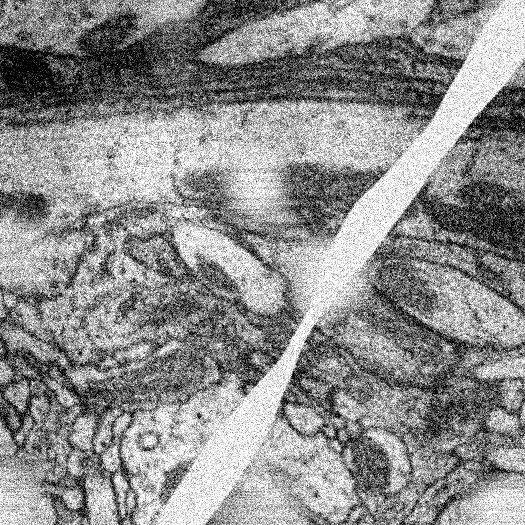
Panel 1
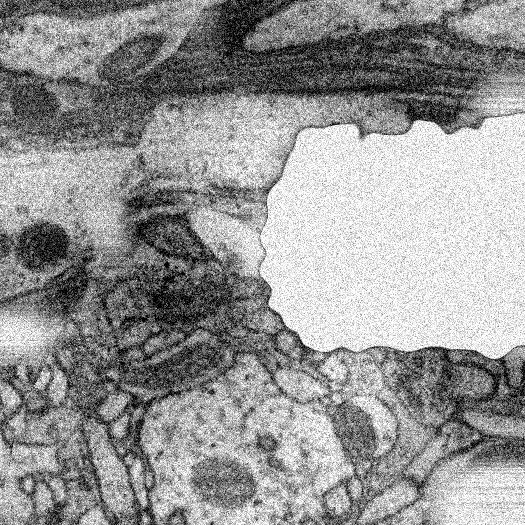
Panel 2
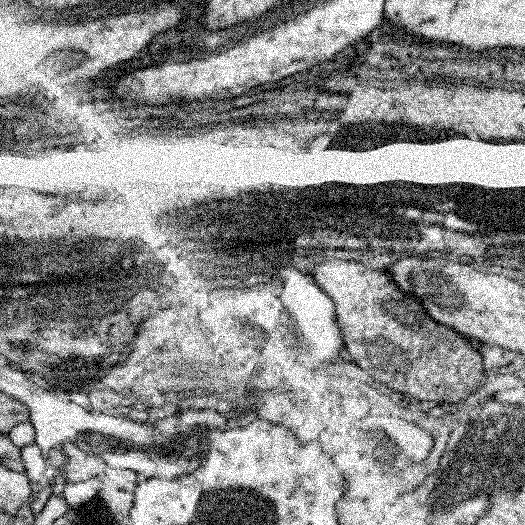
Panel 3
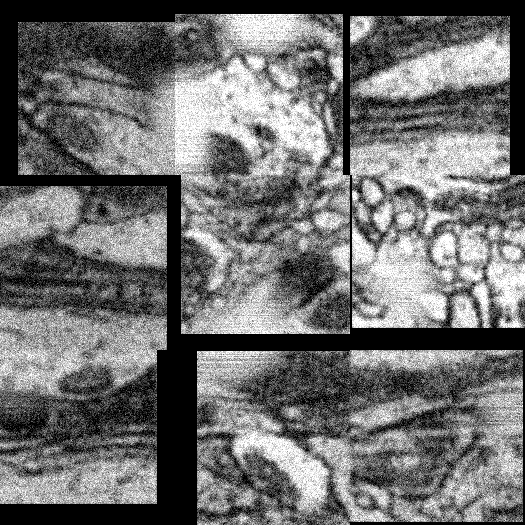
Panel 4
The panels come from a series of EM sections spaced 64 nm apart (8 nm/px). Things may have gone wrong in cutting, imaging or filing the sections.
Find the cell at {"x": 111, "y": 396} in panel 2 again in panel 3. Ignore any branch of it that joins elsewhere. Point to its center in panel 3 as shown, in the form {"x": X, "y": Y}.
{"x": 77, "y": 495}

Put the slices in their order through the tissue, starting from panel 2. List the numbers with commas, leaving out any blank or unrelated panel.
2, 1, 4, 3

